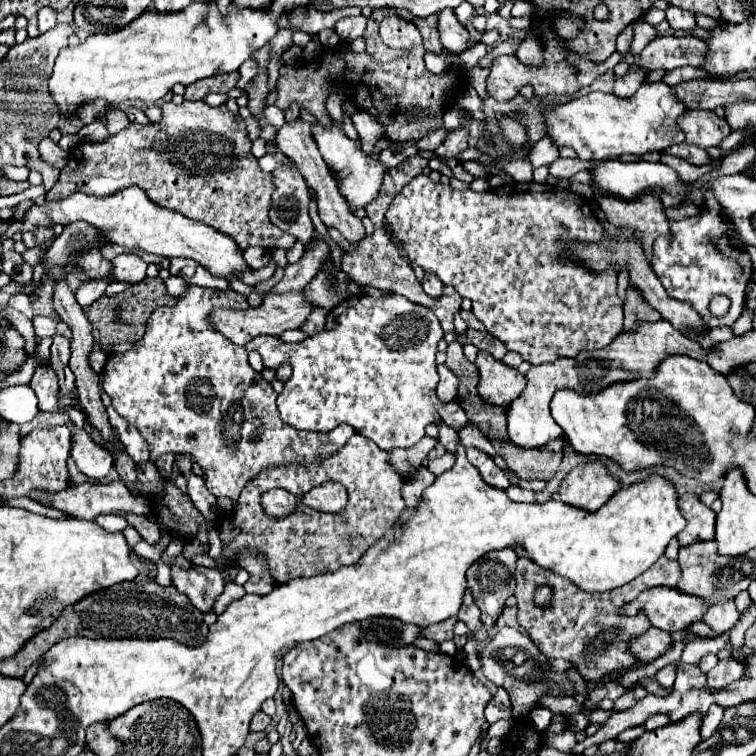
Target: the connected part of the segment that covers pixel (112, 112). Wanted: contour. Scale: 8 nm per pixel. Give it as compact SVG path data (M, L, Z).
M112 107L106 114L107 129L111 135L114 135L124 129L126 123L130 123L130 120L126 114L118 108Z

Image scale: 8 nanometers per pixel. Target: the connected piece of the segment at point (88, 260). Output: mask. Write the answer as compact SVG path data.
M96 247L88 249L82 257L78 257L76 267L82 267L90 279L104 277L110 273L110 263L106 259L102 259L100 249L96 249Z

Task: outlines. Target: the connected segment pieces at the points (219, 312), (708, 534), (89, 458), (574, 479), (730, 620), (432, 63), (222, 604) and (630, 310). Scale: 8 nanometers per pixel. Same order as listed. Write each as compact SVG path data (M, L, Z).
M304 291L298 293L290 293L290 295L274 295L268 293L262 301L260 307L256 309L246 309L246 311L226 311L226 309L216 309L212 313L212 323L214 327L224 333L230 341L234 341L236 345L246 345L250 339L258 337L258 335L276 335L280 337L286 329L298 329L308 315L316 309L316 305L306 301Z
M684 493L680 497L680 509L688 525L684 531L678 533L678 543L680 545L692 545L698 541L710 541L714 539L714 523L716 523L716 513L700 501L698 495L694 493Z
M72 421L68 423L68 429L72 431L72 459L76 459L78 469L88 475L90 479L102 479L112 469L112 453L104 451L102 447L94 445L86 429L80 429Z
M586 461L566 475L554 499L586 511L598 511L616 491L618 479L608 473L608 467L602 461Z
M726 599L718 605L712 605L704 615L704 623L718 633L730 629L736 621L738 621L738 609L734 605L734 599Z
M444 50L443 53L436 54L427 52L424 56L426 67L430 69L430 73L442 73L446 69L446 55L454 55L452 51Z
M230 581L230 583L226 583L224 593L216 599L216 603L214 603L214 613L216 613L216 615L224 613L226 607L228 607L232 601L236 601L236 599L240 599L240 585L236 585L234 581Z
M636 287L626 289L624 301L624 329L632 329L634 321L658 321L658 311L654 311L640 295Z

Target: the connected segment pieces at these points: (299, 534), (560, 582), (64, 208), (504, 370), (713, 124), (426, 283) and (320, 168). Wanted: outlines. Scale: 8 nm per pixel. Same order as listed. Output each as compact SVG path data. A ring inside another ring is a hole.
M354 433L346 447L322 463L282 465L260 473L244 487L242 495L234 503L230 525L238 527L240 533L230 541L230 545L222 545L222 557L232 561L232 555L240 551L258 553L266 559L270 575L278 585L296 577L332 573L340 567L358 563L368 547L382 539L386 531L392 531L394 519L400 519L406 511L406 503L402 499L402 485L406 483L406 477L388 461L388 455L388 451L382 451L364 435ZM326 481L338 481L348 489L348 505L342 513L322 513L304 503L298 503L294 515L278 521L262 513L260 497L264 491L280 487L302 497L312 487Z
M662 555L646 575L640 575L632 583L626 583L614 591L604 593L586 593L578 589L568 579L562 579L550 571L540 569L536 563L532 563L528 557L518 559L516 569L516 599L518 599L518 625L530 635L530 639L538 645L538 649L546 657L562 657L570 661L584 681L598 681L602 673L606 671L620 671L620 669L632 669L638 663L638 657L630 655L630 639L636 639L644 631L648 631L650 623L646 623L646 615L634 615L626 617L620 613L624 603L630 603L630 599L636 599L644 589L650 587L676 587L680 579L680 567L678 561L668 559ZM548 585L552 589L550 607L538 607L534 603L534 591L538 587Z
M136 185L116 191L108 197L94 197L86 193L74 193L62 201L46 201L44 205L32 205L24 215L24 229L30 225L68 225L72 221L86 221L100 229L108 241L122 245L128 251L144 251L162 257L188 257L200 263L210 275L230 279L252 269L246 259L244 251L234 243L234 239L222 235L220 231L210 229L210 225L190 219L178 211L158 207L146 191Z
M480 351L476 357L480 371L478 393L490 405L510 405L526 387L526 377L512 367L502 365L488 351Z
M688 111L678 119L678 125L686 133L686 143L698 145L700 149L720 147L732 131L714 111Z
M426 273L424 281L422 281L422 289L430 295L430 297L440 297L442 295L442 281L434 275L434 273Z
M294 121L294 123L286 123L278 135L276 135L276 147L288 155L300 175L306 179L308 187L312 191L316 191L316 201L318 201L318 213L320 213L320 219L324 225L328 227L336 227L346 239L350 239L352 243L360 241L364 237L364 225L360 223L360 219L350 211L350 207L346 207L346 199L342 199L342 195L338 195L338 185L330 173L330 169L326 167L326 161L322 159L320 151L318 151L318 145L314 143L314 137L312 137L312 127L310 123L304 123L304 121Z

